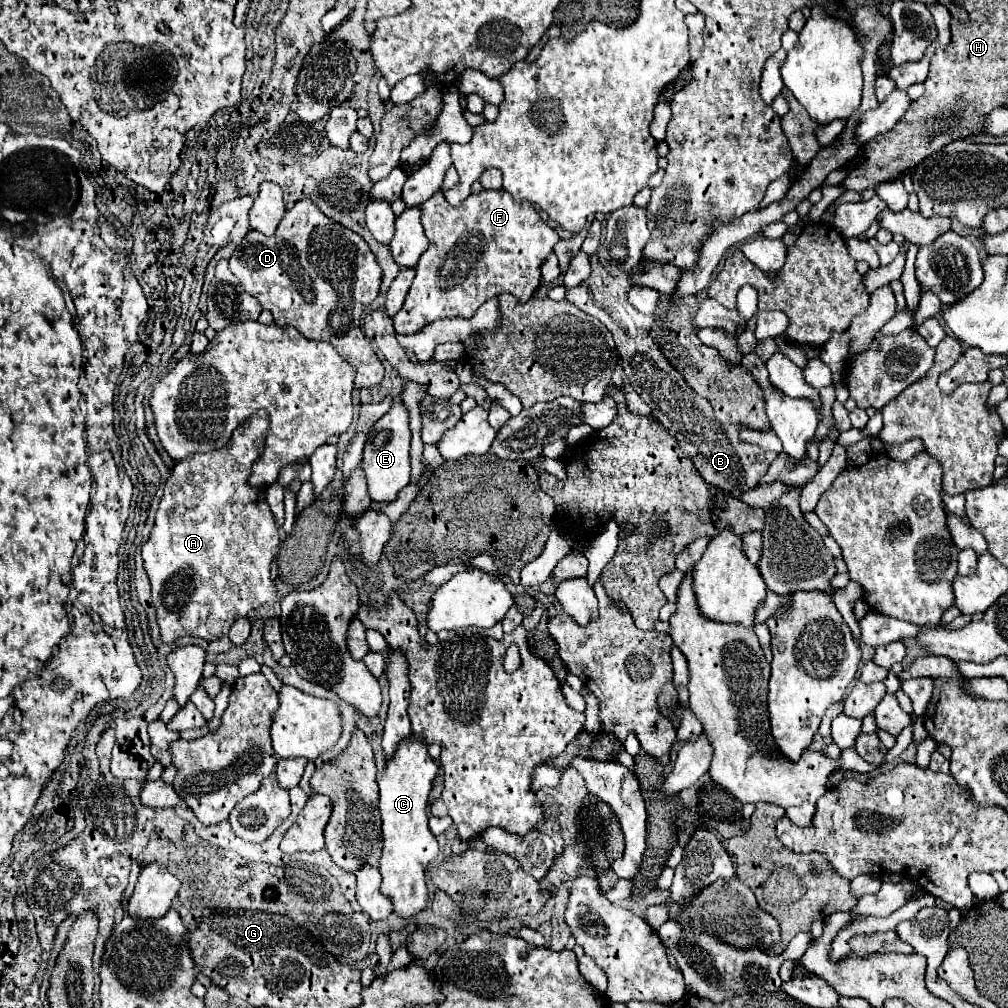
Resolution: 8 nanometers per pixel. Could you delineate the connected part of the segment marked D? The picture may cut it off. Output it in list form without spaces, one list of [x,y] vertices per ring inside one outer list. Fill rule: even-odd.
[[[297,201],[281,219],[277,231],[267,237],[259,231],[249,231],[243,243],[235,249],[229,259],[231,273],[241,281],[241,287],[255,297],[263,309],[273,313],[277,325],[291,325],[301,335],[311,341],[327,341],[335,347],[335,351],[345,357],[345,361],[355,367],[355,387],[375,387],[383,381],[383,363],[375,355],[371,343],[365,339],[361,331],[361,315],[363,309],[377,297],[381,283],[381,267],[365,243],[365,239],[351,229],[335,223],[327,215],[319,211],[319,207],[309,201]]]

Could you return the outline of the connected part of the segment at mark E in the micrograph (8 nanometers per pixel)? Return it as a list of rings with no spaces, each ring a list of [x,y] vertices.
[[[399,401],[393,403],[387,415],[383,415],[373,429],[367,435],[365,451],[363,451],[363,461],[361,467],[367,475],[369,483],[369,495],[371,501],[383,503],[383,501],[393,501],[397,493],[409,483],[411,475],[411,465],[409,465],[409,447],[411,447],[411,429],[409,429],[409,411],[407,407]]]

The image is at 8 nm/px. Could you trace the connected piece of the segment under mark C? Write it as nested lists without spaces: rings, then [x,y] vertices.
[[[409,735],[407,741],[399,743],[395,757],[387,761],[385,773],[379,779],[379,813],[383,821],[381,891],[393,899],[395,913],[401,917],[411,917],[427,907],[425,867],[439,855],[439,843],[427,827],[427,797],[435,773],[437,765],[427,753],[427,743]]]

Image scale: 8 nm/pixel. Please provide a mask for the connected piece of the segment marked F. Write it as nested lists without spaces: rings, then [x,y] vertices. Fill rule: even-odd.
[[[483,189],[459,207],[451,207],[443,191],[437,191],[421,211],[429,249],[421,255],[407,299],[393,317],[399,335],[417,333],[441,317],[473,317],[483,301],[505,291],[521,303],[529,301],[541,283],[539,267],[559,241],[531,203],[513,201],[505,189]]]

